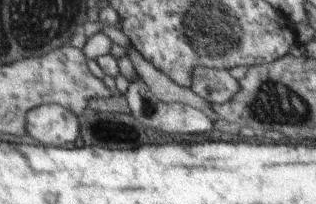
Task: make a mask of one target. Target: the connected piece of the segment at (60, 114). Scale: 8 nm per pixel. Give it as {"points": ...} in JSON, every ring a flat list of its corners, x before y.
{"points":[[44,105,31,112,28,129,44,145,68,145,80,139,82,118,62,105]]}

